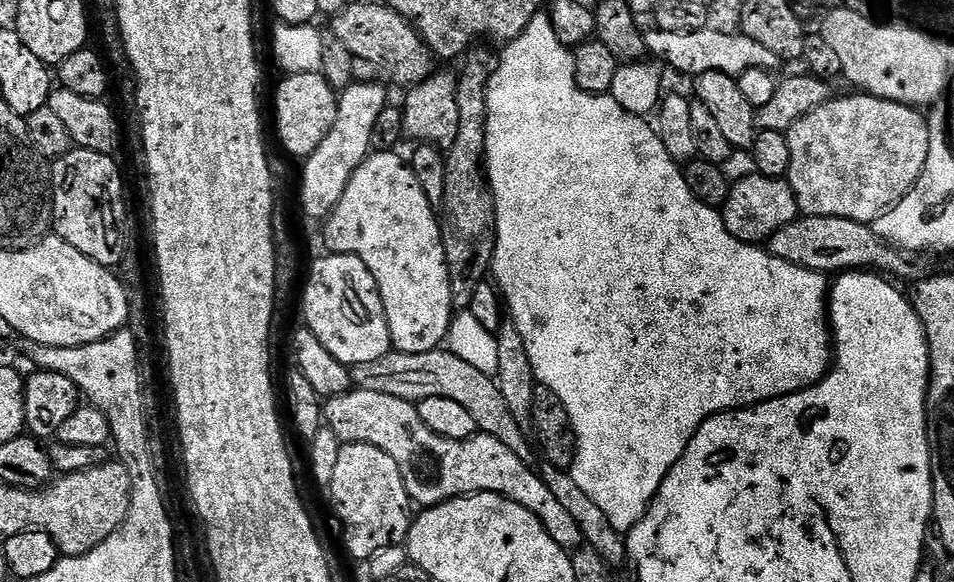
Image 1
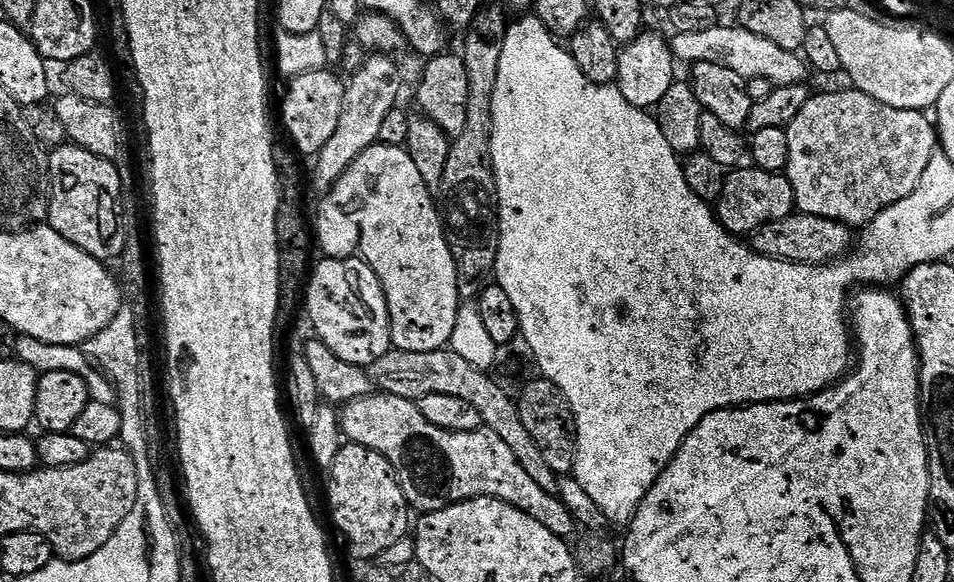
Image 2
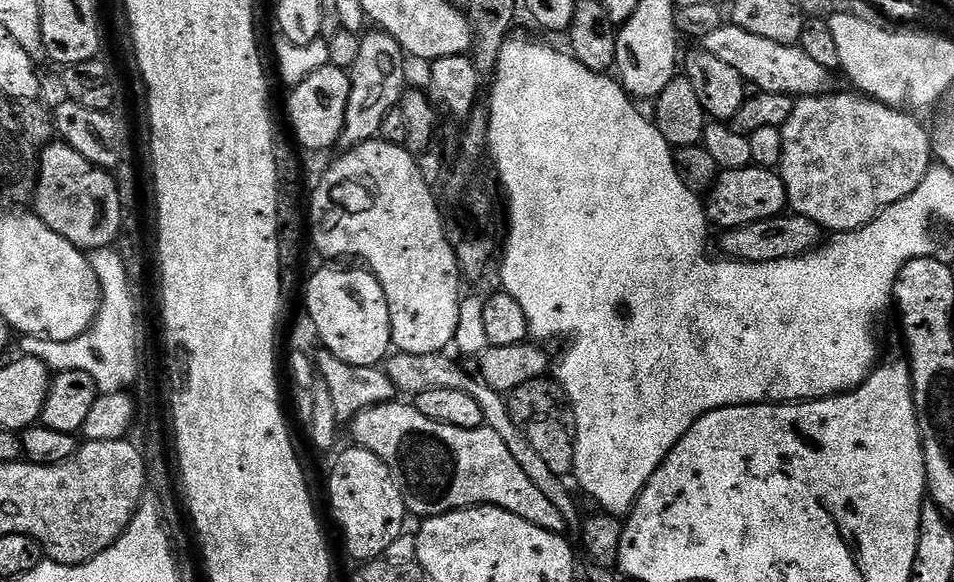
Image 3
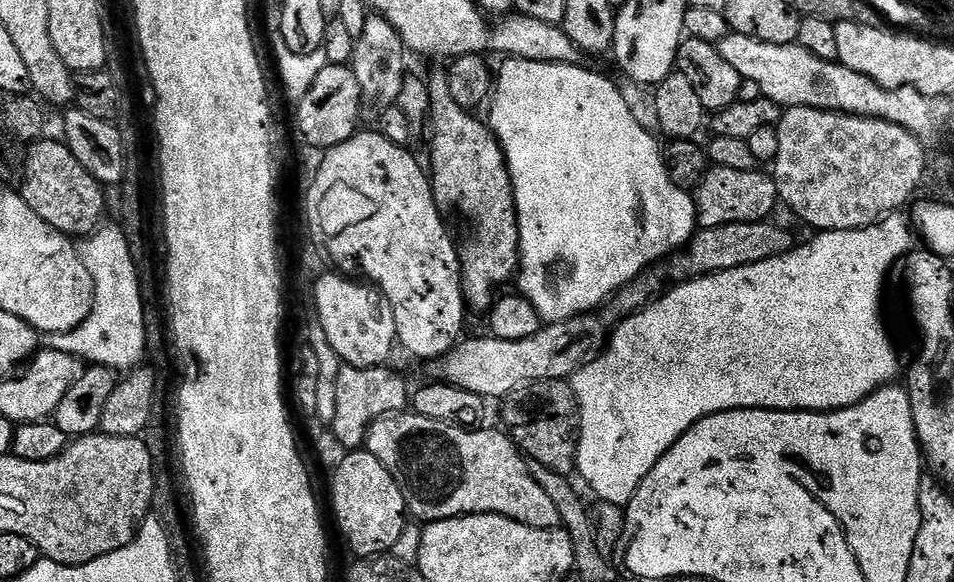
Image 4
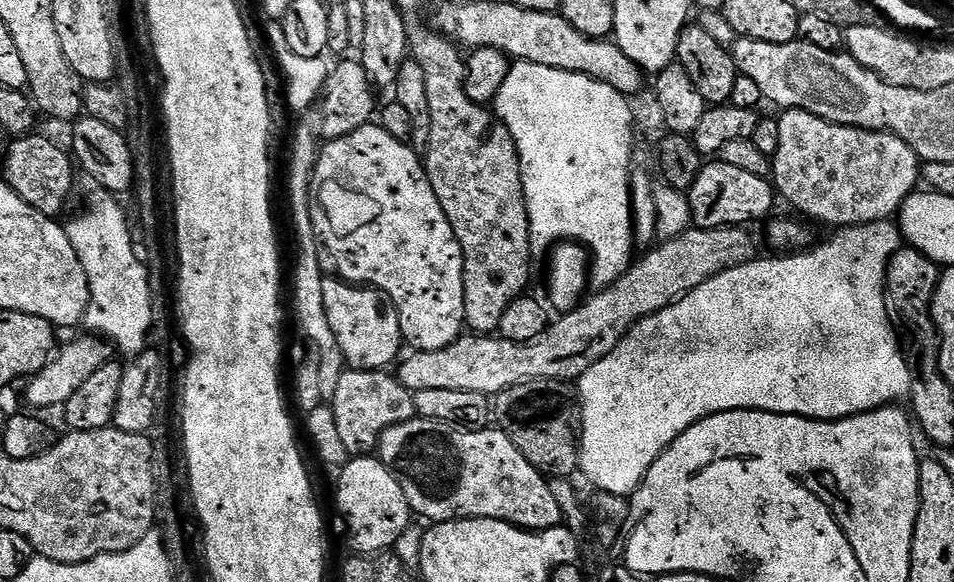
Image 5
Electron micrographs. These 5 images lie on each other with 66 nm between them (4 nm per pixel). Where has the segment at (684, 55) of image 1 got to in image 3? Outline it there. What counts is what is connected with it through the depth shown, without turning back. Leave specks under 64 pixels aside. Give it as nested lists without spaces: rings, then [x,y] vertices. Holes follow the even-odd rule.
[[[731,22],[704,38],[702,48],[703,51],[714,54],[714,58],[722,58],[726,66],[734,66],[741,78],[749,85],[757,84],[755,87],[761,92],[777,92],[783,96],[803,98],[823,96],[833,91],[833,73],[818,66],[818,62],[814,62],[810,54],[806,54],[798,46],[770,42],[770,38],[758,38]]]

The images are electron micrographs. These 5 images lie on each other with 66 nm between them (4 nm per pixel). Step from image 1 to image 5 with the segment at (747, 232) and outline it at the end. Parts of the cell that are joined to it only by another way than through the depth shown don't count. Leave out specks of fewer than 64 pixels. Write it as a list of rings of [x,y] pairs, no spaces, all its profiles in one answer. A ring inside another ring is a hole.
[[[719,158],[701,167],[698,178],[694,178],[694,186],[688,188],[686,195],[692,215],[691,223],[697,228],[752,226],[755,220],[760,220],[763,216],[771,217],[772,203],[778,200],[771,179],[763,180],[758,178],[758,174],[726,166],[726,162]]]

